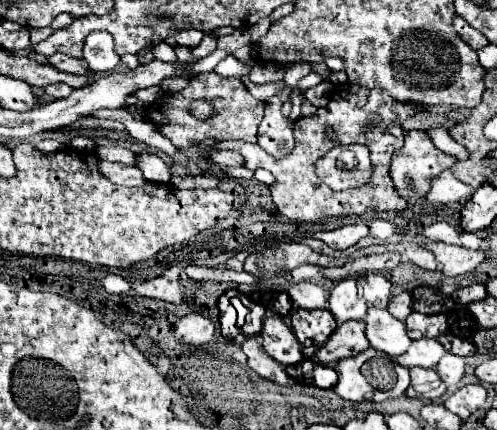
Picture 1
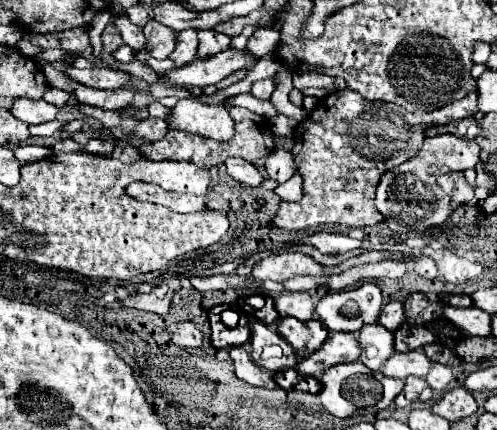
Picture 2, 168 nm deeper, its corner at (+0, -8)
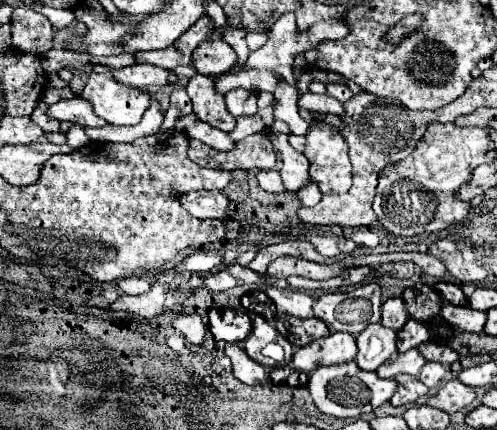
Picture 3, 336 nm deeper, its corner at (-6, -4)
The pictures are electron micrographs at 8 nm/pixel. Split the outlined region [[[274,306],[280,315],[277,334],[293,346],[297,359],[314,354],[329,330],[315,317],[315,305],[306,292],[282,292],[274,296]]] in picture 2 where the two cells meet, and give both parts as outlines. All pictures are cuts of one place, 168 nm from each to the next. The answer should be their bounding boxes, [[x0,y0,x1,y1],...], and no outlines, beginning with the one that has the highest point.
[[274,292,315,322],[277,318,329,359]]

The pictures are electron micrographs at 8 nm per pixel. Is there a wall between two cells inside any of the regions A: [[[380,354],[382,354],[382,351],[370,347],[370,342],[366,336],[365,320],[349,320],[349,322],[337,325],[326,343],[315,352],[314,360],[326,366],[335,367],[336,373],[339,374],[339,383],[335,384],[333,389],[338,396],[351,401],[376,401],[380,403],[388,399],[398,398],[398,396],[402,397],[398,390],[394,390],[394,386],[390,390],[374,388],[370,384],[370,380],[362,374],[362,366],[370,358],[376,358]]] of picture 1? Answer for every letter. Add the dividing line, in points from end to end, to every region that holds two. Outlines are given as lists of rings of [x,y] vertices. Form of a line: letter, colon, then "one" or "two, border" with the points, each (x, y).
A: two, border (369, 347), (353, 356), (342, 358), (335, 366)

